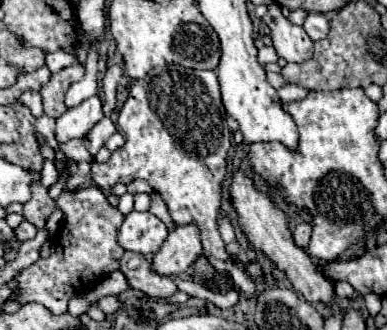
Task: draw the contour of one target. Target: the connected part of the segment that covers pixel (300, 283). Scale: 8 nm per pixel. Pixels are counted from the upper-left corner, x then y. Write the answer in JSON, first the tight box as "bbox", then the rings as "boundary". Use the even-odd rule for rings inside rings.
{"bbox":[229,173,335,305],"boundary":[[[235,173],[229,195],[237,209],[237,219],[243,227],[243,231],[247,233],[249,243],[255,249],[263,251],[271,261],[275,261],[277,267],[287,273],[295,291],[301,293],[309,303],[333,305],[333,299],[335,299],[333,283],[323,273],[319,273],[317,263],[301,247],[295,245],[295,241],[291,239],[291,231],[287,227],[287,215],[283,211],[279,211],[267,195],[263,195],[259,189],[255,189],[251,179],[247,179],[243,173]]]}

